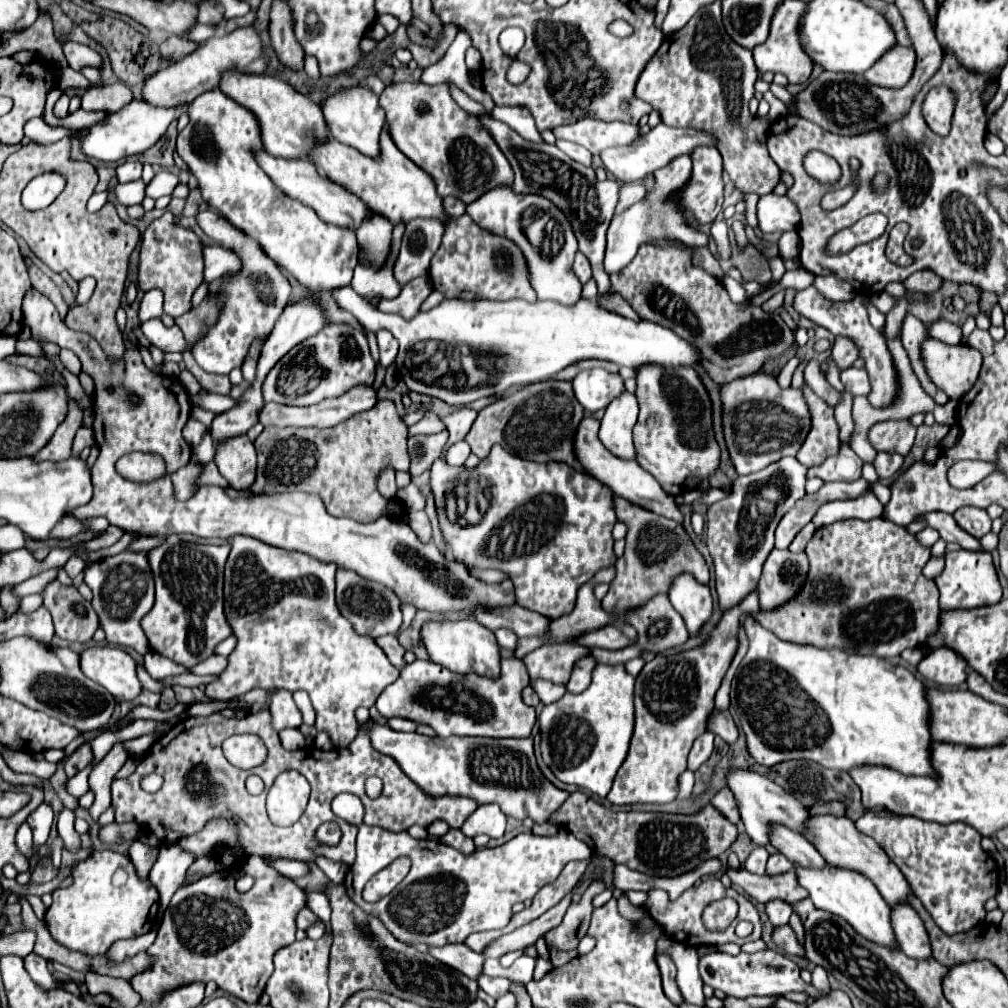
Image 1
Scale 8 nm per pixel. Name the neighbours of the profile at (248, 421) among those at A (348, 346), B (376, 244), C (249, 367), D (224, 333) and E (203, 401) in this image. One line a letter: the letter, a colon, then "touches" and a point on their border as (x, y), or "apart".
A: touches (283, 356)
B: touches (358, 247)
C: touches (256, 365)
D: touches (251, 237)
E: touches (229, 409)

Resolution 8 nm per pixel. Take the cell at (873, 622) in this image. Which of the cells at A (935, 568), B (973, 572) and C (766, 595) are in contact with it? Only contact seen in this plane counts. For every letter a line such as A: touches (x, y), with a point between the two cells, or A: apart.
A: touches (922, 572)
B: touches (938, 595)
C: touches (799, 592)

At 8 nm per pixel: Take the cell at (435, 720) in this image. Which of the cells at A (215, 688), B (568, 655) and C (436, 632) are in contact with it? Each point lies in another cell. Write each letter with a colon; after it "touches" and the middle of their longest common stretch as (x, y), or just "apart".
A: touches (387, 686)
B: touches (526, 670)
C: touches (470, 673)

